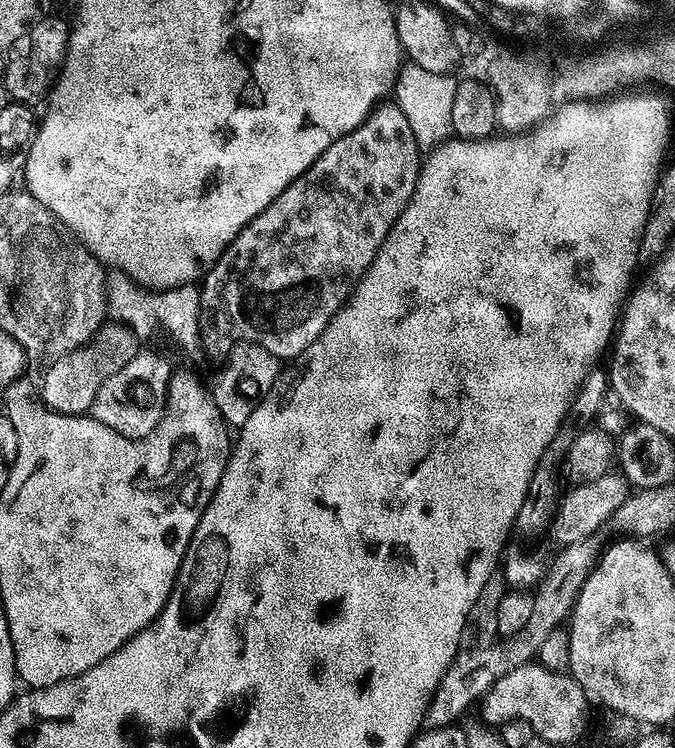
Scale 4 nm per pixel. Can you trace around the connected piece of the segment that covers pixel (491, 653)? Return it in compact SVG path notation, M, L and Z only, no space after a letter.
M596 538L583 540L563 545L559 549L560 553L553 558L549 568L547 565L542 579L535 585L532 596L534 607L526 626L522 626L518 634L496 638L493 644L488 644L485 648L465 647L457 652L446 674L442 674L442 682L438 682L432 701L428 703L428 712L424 716L424 724L428 728L445 728L447 724L456 724L472 700L479 701L484 693L492 689L494 682L498 682L498 678L510 674L510 670L518 670L518 666L533 663L537 659L542 642L567 621L576 595L584 585L584 579L597 562L598 553L602 548L602 544L598 541Z

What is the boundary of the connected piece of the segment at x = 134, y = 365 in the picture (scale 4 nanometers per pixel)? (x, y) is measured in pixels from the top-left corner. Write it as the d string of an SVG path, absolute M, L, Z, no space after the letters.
M141 350L118 374L110 374L106 382L97 390L90 412L98 422L110 426L110 430L118 430L131 440L140 440L148 436L160 425L165 412L168 411L168 383L174 371L164 356L156 352Z

